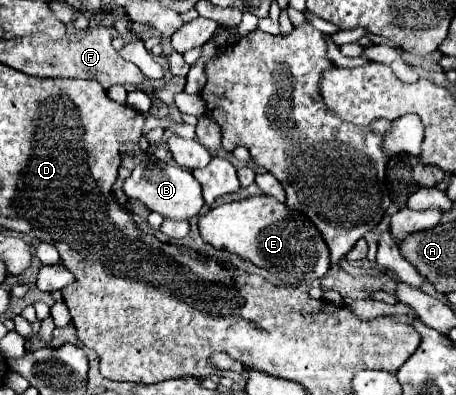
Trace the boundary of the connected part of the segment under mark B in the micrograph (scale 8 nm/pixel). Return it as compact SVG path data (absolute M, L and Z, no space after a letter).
M152 159L140 161L134 167L132 175L126 179L124 193L132 199L140 199L150 211L156 211L162 217L174 221L188 221L190 217L196 217L204 207L202 187L196 183L192 173L178 165L168 165L164 161L162 161L162 169L160 169L160 161L152 161Z

